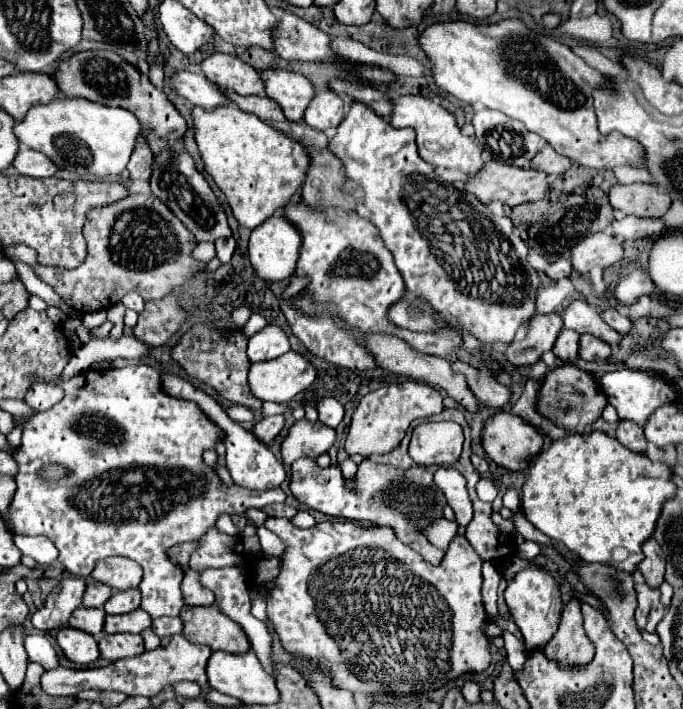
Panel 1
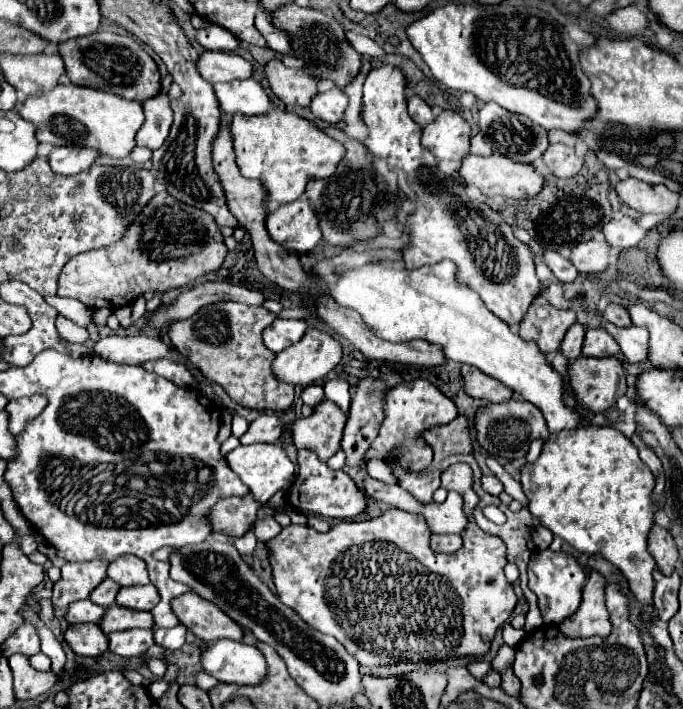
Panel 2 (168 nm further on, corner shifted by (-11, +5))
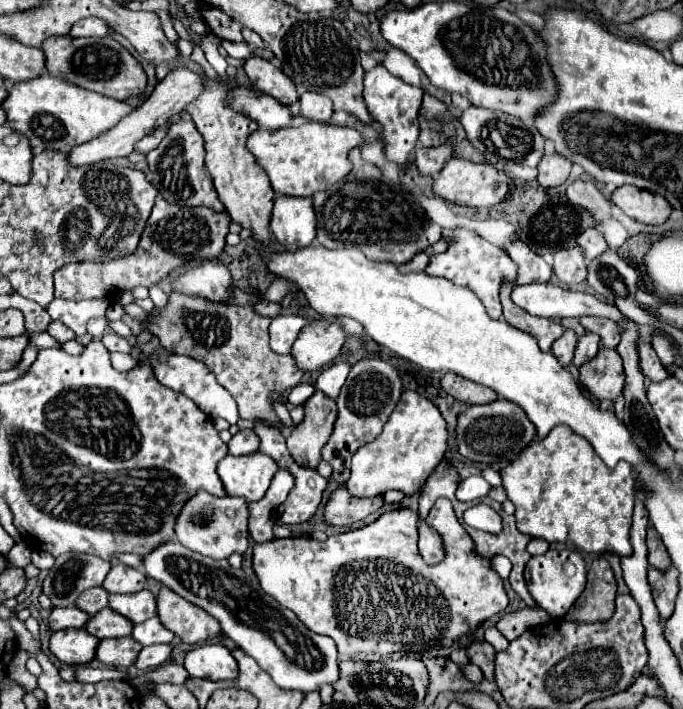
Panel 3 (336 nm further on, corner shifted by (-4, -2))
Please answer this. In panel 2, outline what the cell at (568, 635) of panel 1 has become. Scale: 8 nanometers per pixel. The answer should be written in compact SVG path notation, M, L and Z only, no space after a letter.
M590 570L588 582L582 592L580 608L562 620L560 630L566 636L580 638L580 636L608 636L610 634L610 614L604 602L604 588L606 578L598 570Z

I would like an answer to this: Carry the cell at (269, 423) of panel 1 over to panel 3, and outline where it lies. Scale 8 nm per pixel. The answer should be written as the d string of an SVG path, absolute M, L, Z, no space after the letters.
M241 429L233 439L229 441L229 453L231 455L249 455L259 449L259 437L253 429Z

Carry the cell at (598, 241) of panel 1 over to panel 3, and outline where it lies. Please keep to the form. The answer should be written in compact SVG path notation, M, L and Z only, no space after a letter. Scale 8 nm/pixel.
M581 247L573 249L559 249L555 253L555 263L553 263L553 273L557 279L565 285L577 285L587 279L587 259Z

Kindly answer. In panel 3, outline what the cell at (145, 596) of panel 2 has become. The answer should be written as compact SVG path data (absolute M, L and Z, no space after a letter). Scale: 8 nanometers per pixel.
M147 589L131 595L109 595L109 607L127 617L131 623L141 623L157 615L155 597Z

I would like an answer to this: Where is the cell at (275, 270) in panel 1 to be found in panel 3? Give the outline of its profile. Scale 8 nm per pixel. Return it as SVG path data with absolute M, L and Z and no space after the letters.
M285 197L275 199L269 223L271 235L287 249L309 247L315 239L315 213L311 197Z

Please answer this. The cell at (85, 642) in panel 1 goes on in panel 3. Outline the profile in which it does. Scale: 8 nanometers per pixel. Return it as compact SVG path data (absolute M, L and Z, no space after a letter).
M63 629L53 633L49 649L67 665L85 665L95 659L97 645L99 639L89 635L85 629Z

